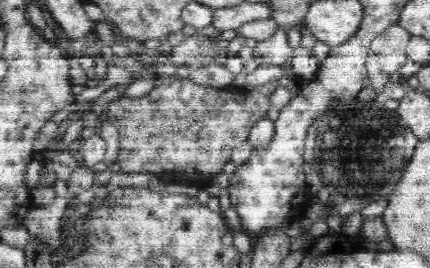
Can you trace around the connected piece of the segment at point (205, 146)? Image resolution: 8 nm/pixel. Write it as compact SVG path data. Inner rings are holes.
M171 76L158 77L154 88L139 98L114 97L105 109L105 117L111 125L119 131L120 152L118 163L121 172L156 173L177 172L191 180L213 178L217 172L223 170L225 164L231 162L233 150L248 141L250 130L259 120L265 118L271 106L271 95L274 85L261 85L257 90L241 91L233 85L224 89L216 89L210 85L199 86L187 79L174 79Z

